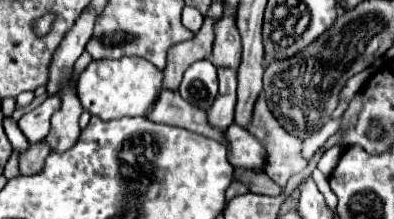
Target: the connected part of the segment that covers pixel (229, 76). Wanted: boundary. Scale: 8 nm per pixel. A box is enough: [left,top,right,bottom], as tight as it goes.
[208,68,236,128]

